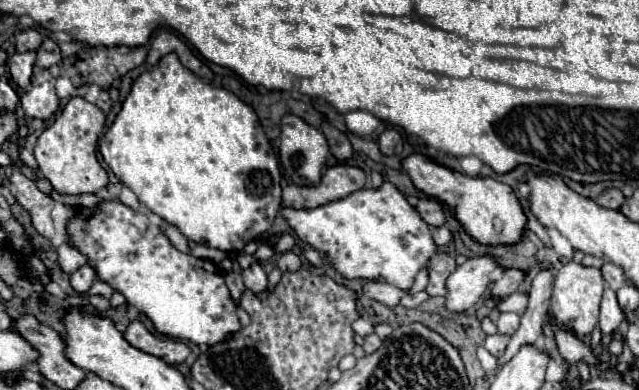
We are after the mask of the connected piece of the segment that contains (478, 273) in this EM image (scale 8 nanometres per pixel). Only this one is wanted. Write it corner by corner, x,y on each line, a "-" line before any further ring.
492,256
468,258
464,264
460,264
446,282
446,306
454,312
472,308
490,288
490,272
496,268
498,264
496,260
492,260

